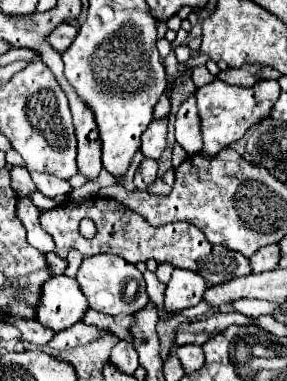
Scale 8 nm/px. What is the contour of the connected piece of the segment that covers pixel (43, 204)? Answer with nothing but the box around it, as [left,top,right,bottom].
[30,192,56,210]

